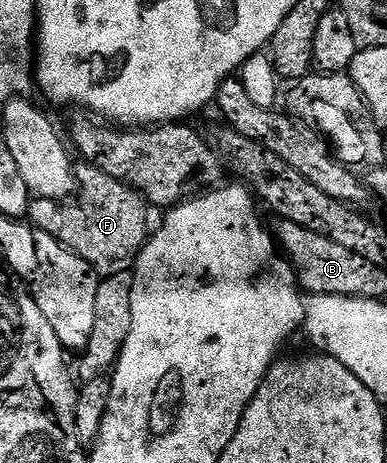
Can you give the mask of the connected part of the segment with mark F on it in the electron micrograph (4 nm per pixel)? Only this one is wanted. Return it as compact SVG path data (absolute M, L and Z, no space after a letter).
M85 163L76 169L77 197L78 201L53 201L43 197L31 200L30 224L87 261L99 278L131 272L148 240L146 198L120 179L112 179L112 175L104 175L104 171Z

